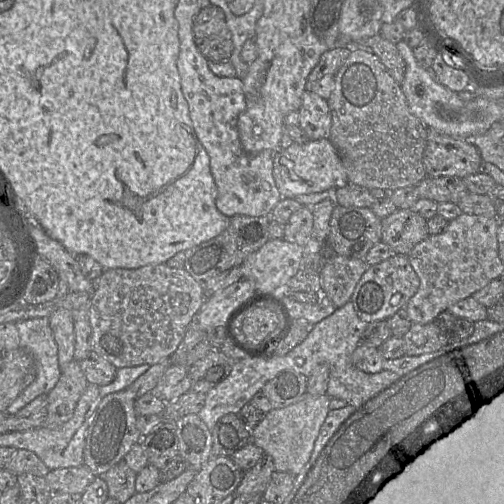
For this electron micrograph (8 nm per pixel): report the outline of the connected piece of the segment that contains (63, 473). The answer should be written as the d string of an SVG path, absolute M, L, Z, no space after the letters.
M85 465L50 470L46 481L53 493L84 493L96 475Z

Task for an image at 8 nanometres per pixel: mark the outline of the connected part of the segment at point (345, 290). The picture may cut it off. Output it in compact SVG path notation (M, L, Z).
M336 256L322 268L321 294L337 308L351 300L354 289L367 270L366 260Z

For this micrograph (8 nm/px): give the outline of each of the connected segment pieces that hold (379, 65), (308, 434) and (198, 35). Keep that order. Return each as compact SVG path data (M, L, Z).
M358 47L352 48L334 77L335 88L327 99L332 117L329 139L340 156L349 183L386 191L418 185L427 177L423 154L428 128L411 113L400 84L377 55Z
M305 393L299 401L284 408L273 408L263 415L262 420L253 428L253 443L272 458L275 470L293 475L302 470L330 411L330 399L327 394L314 396Z
M212 4L201 9L193 20L194 42L201 54L214 62L228 62L233 51L232 35L224 12Z

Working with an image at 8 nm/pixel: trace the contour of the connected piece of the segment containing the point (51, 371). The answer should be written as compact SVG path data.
M31 318L15 324L20 336L20 347L33 356L37 374L35 380L8 406L6 412L9 415L16 414L39 395L48 394L61 375L58 346L49 318Z

